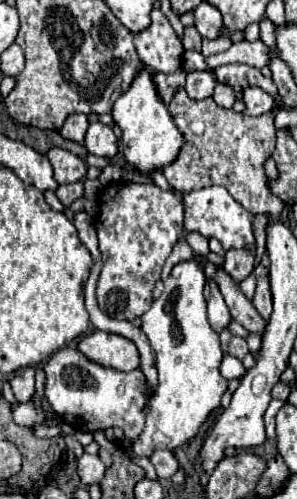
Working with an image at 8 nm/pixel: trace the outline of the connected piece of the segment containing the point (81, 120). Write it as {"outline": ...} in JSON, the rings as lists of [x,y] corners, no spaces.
{"outline":[[[71,114],[71,116],[65,120],[65,126],[63,126],[63,130],[61,130],[61,136],[67,138],[67,140],[73,140],[73,142],[83,144],[87,126],[89,126],[89,122],[87,122],[87,116],[85,116],[85,114]]]}

